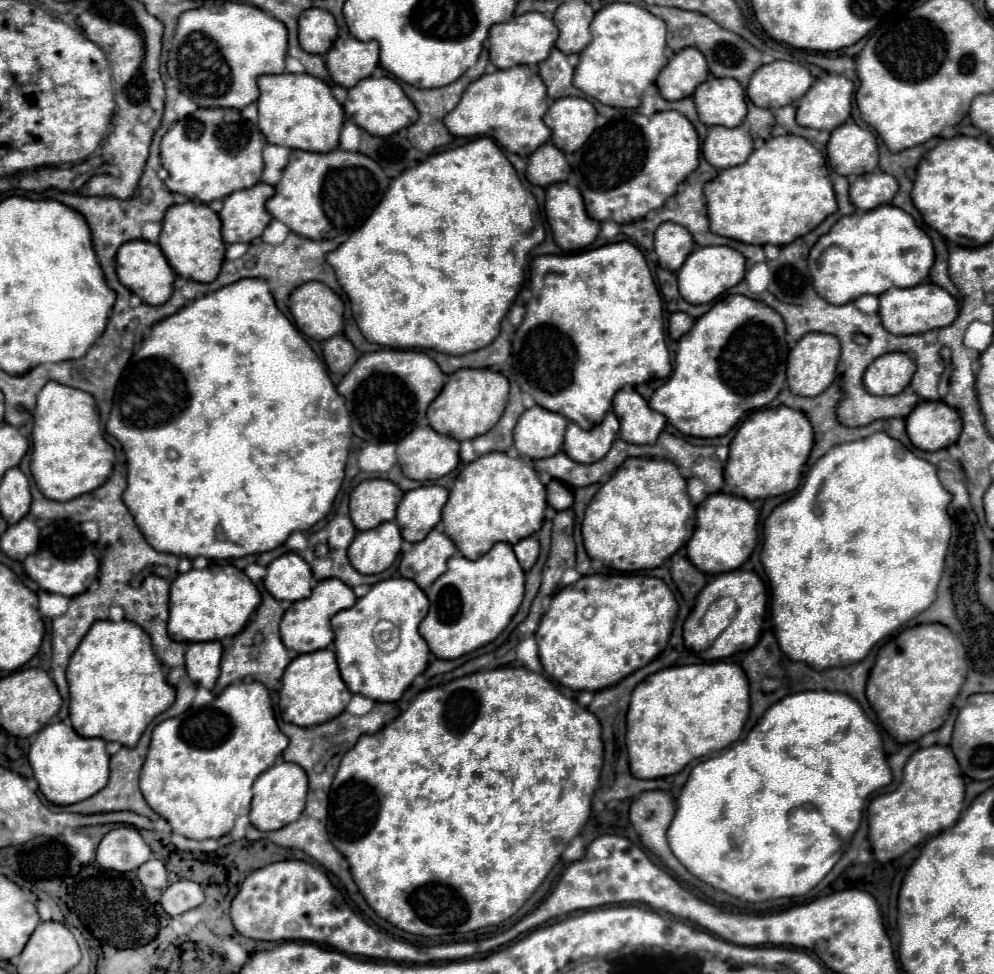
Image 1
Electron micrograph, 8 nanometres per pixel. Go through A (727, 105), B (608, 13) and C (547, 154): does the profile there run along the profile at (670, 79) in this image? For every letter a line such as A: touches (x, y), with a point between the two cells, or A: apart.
A: touches (700, 84)
B: touches (660, 71)
C: apart

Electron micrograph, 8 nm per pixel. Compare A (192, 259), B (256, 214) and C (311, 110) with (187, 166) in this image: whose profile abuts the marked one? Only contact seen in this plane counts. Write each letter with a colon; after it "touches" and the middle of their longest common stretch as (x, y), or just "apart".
A: touches (197, 200)
B: touches (242, 188)
C: touches (262, 133)

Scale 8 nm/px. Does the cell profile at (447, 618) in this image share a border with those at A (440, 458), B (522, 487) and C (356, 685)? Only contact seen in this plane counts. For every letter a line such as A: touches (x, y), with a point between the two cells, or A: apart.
A: apart
B: touches (489, 550)
C: touches (422, 620)

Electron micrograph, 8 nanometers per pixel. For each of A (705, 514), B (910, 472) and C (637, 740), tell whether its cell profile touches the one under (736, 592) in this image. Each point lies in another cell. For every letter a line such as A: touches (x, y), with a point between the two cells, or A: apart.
A: touches (725, 572)
B: touches (769, 593)
C: touches (714, 660)

